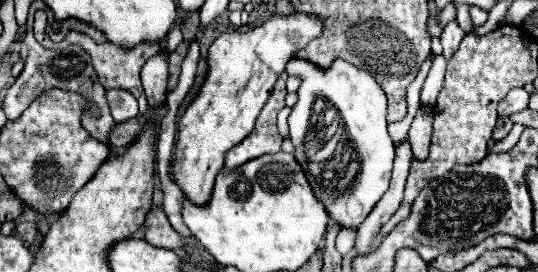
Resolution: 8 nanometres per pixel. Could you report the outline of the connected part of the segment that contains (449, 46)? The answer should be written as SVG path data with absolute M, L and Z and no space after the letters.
M452 19L452 21L444 27L444 31L442 31L442 35L440 35L440 41L442 41L442 47L444 47L442 55L444 55L446 59L450 59L450 57L456 53L456 49L460 47L460 41L462 41L464 35L466 35L466 33L460 29L460 25L458 25L456 19Z

